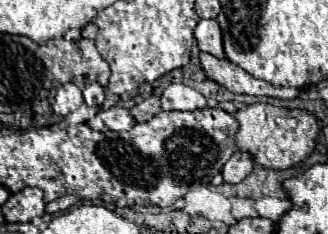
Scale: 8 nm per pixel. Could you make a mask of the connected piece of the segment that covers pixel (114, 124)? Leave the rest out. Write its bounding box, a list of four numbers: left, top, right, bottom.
[87,106,137,132]

